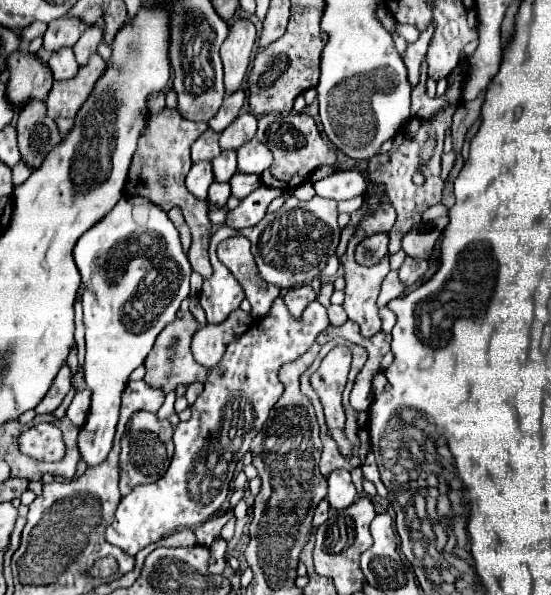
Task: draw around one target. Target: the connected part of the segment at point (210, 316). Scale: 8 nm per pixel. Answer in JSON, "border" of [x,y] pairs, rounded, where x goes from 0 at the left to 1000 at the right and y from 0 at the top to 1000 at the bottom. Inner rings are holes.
{"border":[[[401,378],[383,398],[379,432],[383,432],[383,445],[387,445],[387,462],[368,472],[368,486],[361,496],[361,509],[365,509],[379,543],[408,539],[416,533],[416,526],[434,519],[434,509],[445,503],[445,492],[441,492],[437,479],[430,476],[430,469],[423,466],[423,459],[394,435],[394,412],[401,405],[416,402],[419,395],[426,395],[426,388],[416,385],[412,378]]]}

